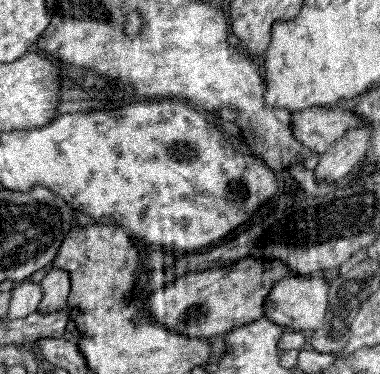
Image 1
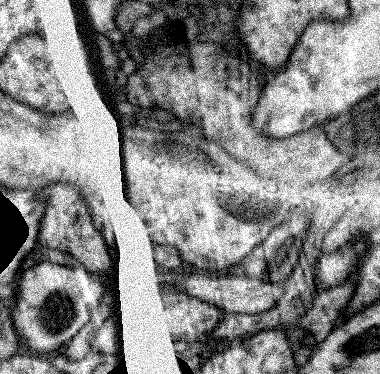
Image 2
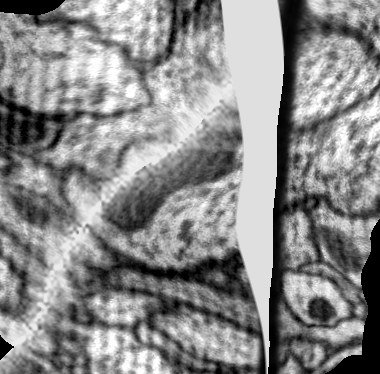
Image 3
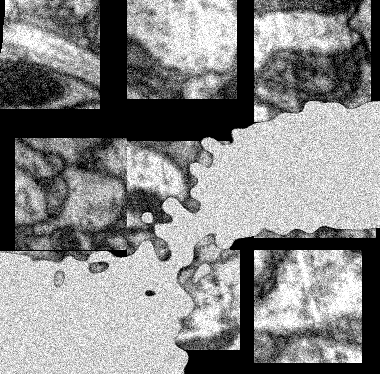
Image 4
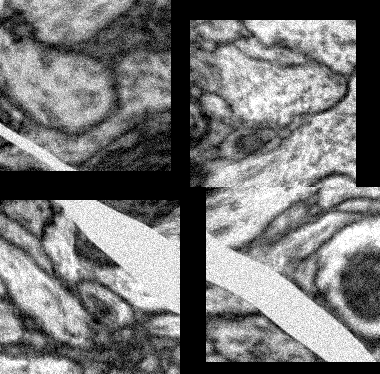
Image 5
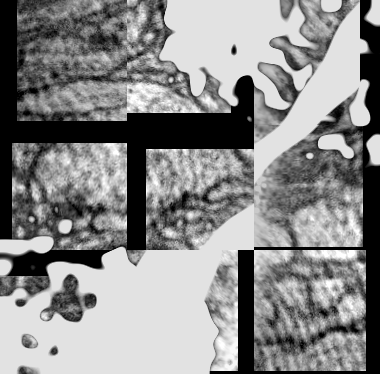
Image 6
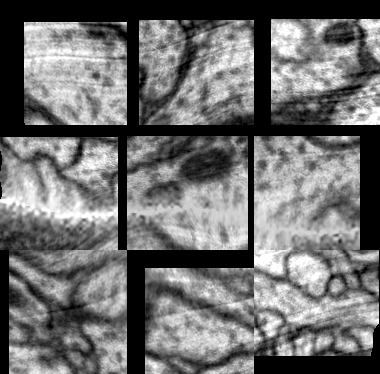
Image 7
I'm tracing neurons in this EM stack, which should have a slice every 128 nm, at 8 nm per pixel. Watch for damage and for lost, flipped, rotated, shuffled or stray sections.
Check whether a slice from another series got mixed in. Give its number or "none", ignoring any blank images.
6

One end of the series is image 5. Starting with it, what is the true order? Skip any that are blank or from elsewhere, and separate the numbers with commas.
5, 2, 3, 7, 1, 4

